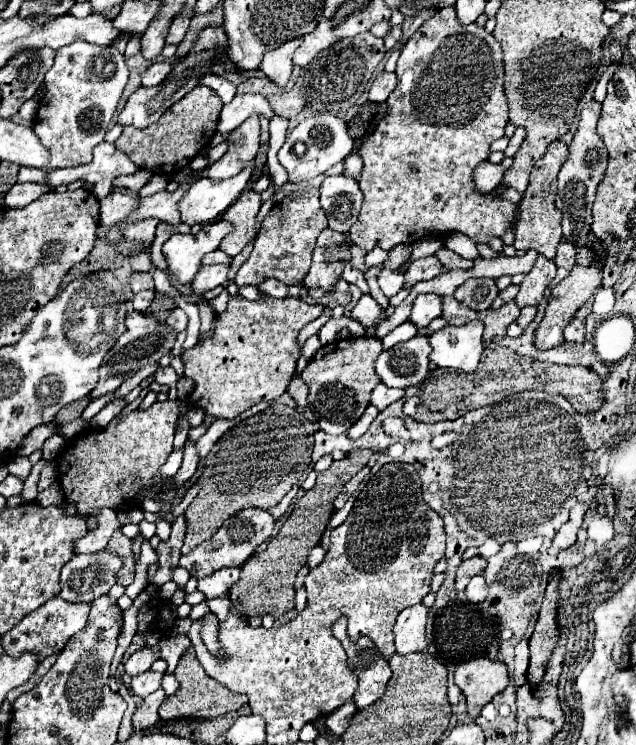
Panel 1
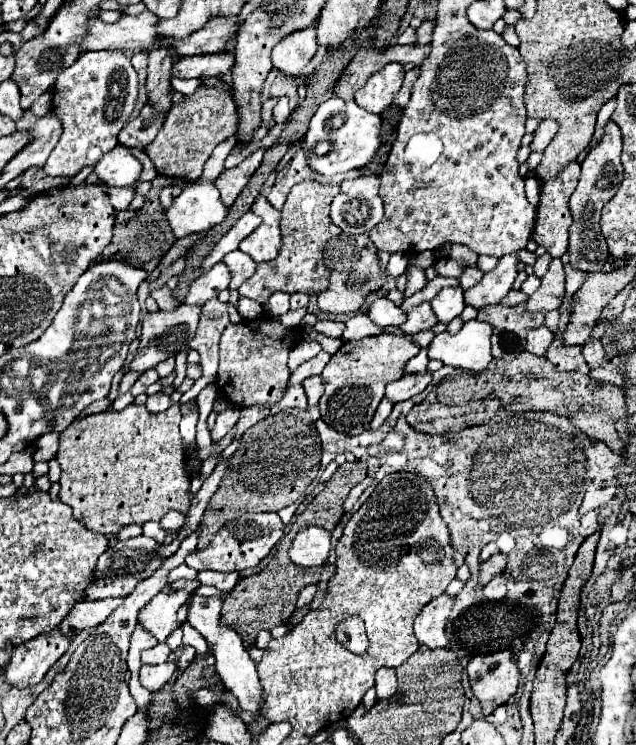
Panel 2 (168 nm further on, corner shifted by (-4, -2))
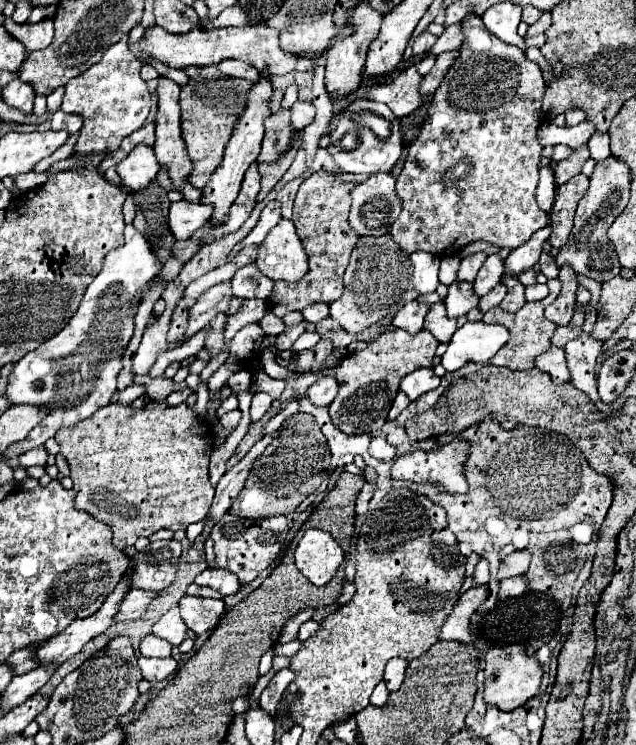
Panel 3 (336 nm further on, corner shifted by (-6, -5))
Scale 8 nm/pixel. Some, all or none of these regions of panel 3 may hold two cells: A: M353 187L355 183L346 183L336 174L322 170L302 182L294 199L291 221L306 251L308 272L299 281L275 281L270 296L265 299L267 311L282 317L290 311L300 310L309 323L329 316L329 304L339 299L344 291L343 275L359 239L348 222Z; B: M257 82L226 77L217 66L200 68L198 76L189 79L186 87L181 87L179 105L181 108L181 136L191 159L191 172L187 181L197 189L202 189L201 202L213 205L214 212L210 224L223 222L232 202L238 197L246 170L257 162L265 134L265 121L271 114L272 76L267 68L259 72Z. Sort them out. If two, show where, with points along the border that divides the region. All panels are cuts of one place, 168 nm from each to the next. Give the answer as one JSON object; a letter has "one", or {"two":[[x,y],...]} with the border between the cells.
{"A":{"two":[[328,304],[322,301],[311,302],[300,310]]},"B":{"two":[[253,82],[246,94],[244,108],[232,127],[223,157],[202,189]]}}

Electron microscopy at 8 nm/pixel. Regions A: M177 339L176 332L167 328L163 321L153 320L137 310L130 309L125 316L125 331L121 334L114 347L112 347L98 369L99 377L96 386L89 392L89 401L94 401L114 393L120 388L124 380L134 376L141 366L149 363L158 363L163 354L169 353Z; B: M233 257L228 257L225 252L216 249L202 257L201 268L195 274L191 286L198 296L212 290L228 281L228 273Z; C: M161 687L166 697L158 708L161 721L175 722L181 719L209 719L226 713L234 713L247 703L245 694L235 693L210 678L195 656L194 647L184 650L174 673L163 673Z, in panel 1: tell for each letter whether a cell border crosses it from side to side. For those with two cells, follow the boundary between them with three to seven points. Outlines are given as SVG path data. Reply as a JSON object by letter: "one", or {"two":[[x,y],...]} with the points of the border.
{"A":"one","B":{"two":[[230,265],[220,263],[201,267]]},"C":{"two":[[173,673],[179,686],[174,693],[166,696]]}}

